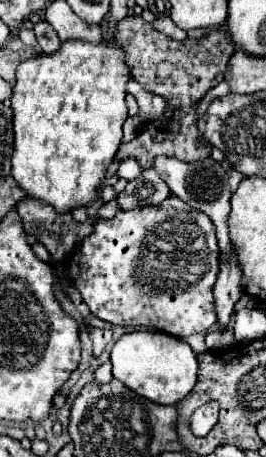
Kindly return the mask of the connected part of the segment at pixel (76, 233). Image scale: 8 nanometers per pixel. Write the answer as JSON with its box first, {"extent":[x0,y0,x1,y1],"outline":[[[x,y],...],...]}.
{"extent":[16,198,118,262],"outline":[[[34,198],[22,200],[22,202],[16,206],[16,212],[20,214],[20,218],[22,218],[22,222],[24,222],[24,232],[30,234],[30,236],[36,236],[38,242],[42,242],[42,244],[48,248],[48,252],[52,254],[54,262],[58,262],[58,260],[62,260],[64,256],[72,254],[72,252],[78,248],[78,244],[84,240],[84,236],[90,236],[90,232],[92,232],[92,228],[94,228],[94,222],[96,222],[98,218],[112,218],[112,216],[118,212],[118,204],[116,204],[116,200],[104,204],[104,206],[98,210],[96,218],[88,218],[86,222],[74,222],[74,218],[72,218],[70,212],[68,212],[68,214],[60,214],[60,212],[56,212],[50,204],[36,202]]]}

